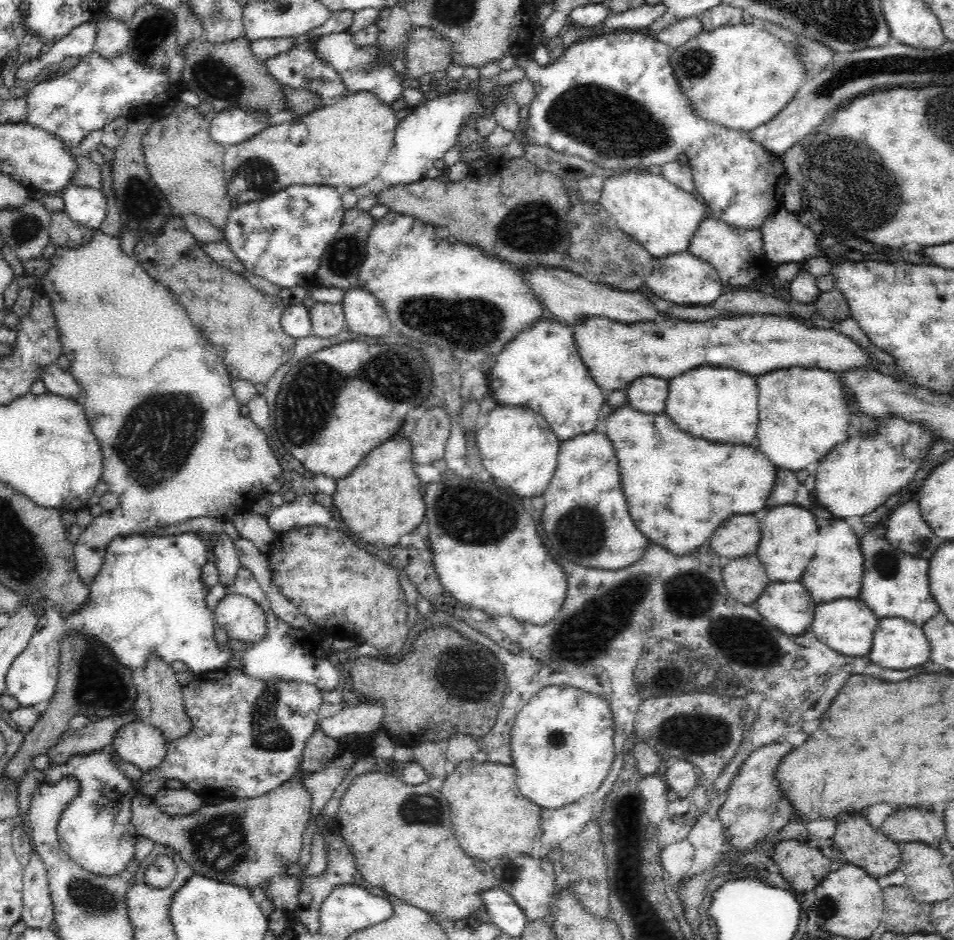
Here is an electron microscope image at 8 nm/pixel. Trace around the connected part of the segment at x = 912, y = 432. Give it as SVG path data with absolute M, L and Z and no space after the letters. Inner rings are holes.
M898 417L879 419L879 427L871 435L852 432L848 440L837 444L819 462L812 503L830 512L834 521L874 512L889 496L906 488L916 478L925 462L926 448L936 438L930 429Z

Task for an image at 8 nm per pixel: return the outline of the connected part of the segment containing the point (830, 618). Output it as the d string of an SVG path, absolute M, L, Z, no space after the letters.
M842 598L829 603L817 604L812 624L808 630L812 630L820 642L827 644L841 655L863 657L871 651L873 636L878 623L878 618L874 616L864 601L859 598Z

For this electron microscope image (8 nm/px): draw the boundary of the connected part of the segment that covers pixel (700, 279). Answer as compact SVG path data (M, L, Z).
M689 251L655 258L652 274L646 279L646 284L660 298L670 300L674 305L690 307L714 302L722 294L723 287L716 269Z

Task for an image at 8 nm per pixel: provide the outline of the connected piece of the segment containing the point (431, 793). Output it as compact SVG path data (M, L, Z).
M371 771L359 775L340 799L336 820L340 836L352 852L356 870L365 882L434 914L435 919L438 916L445 916L448 920L472 917L483 904L483 892L497 886L490 862L486 864L462 852L450 822L448 801L441 791L428 783L409 785L398 773L391 775Z

